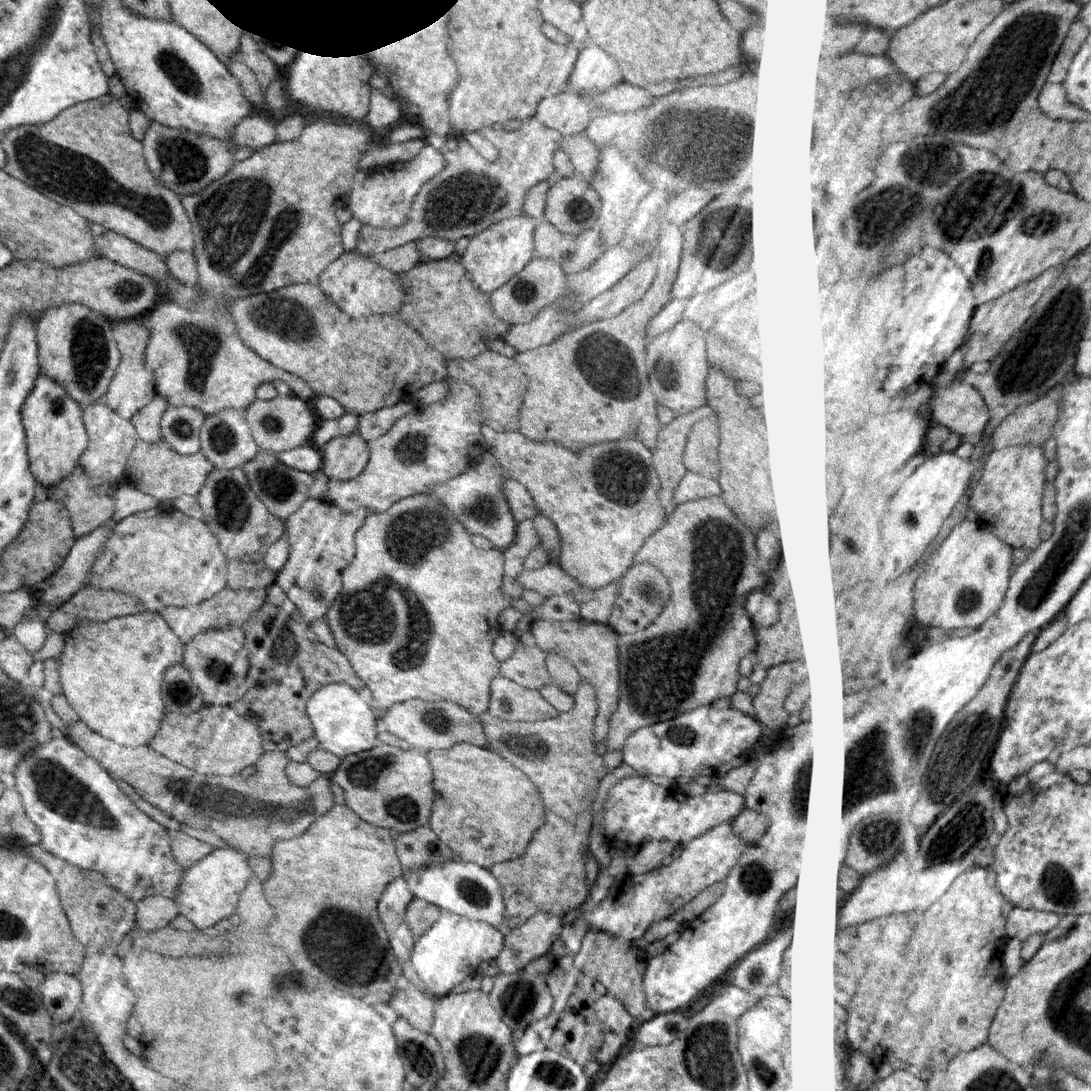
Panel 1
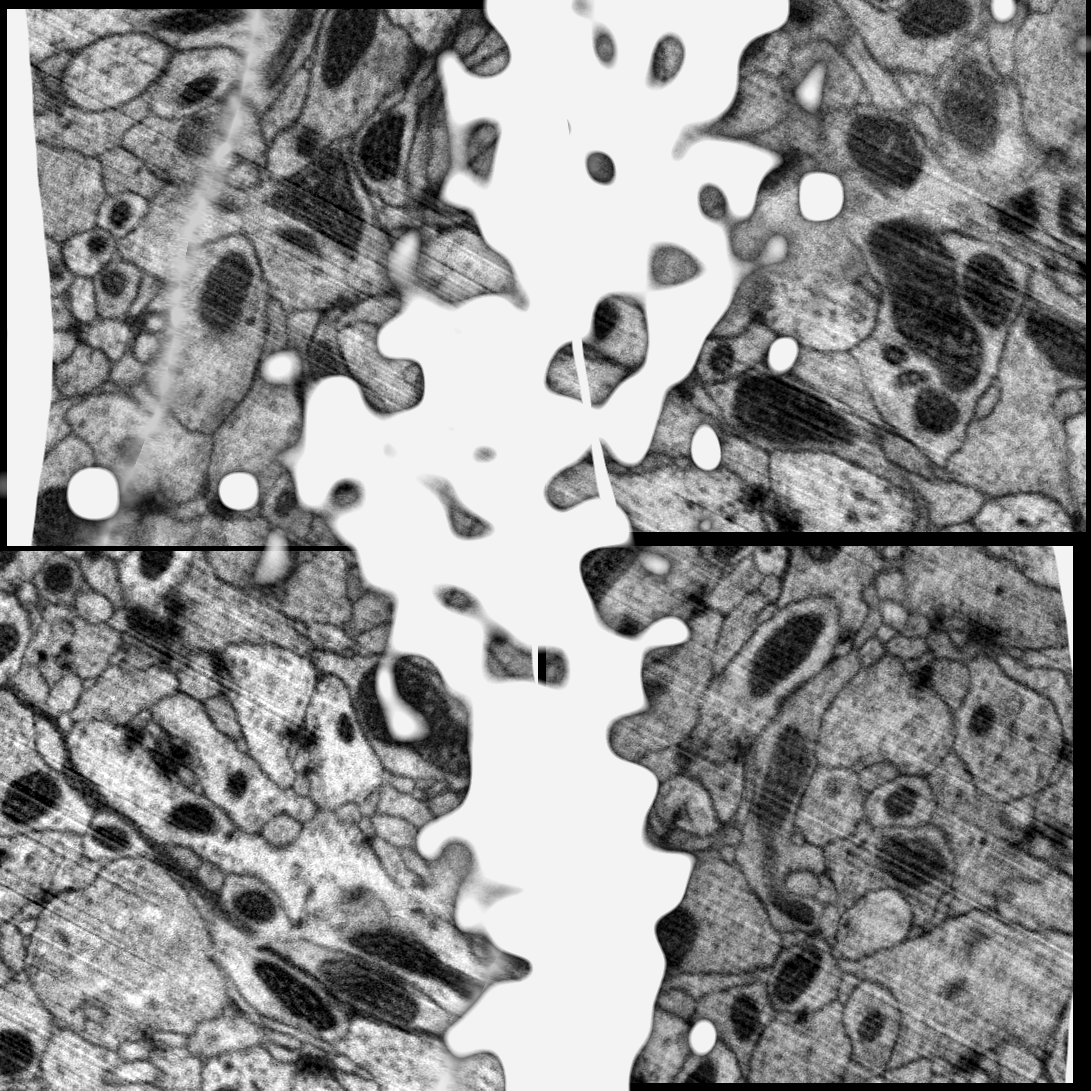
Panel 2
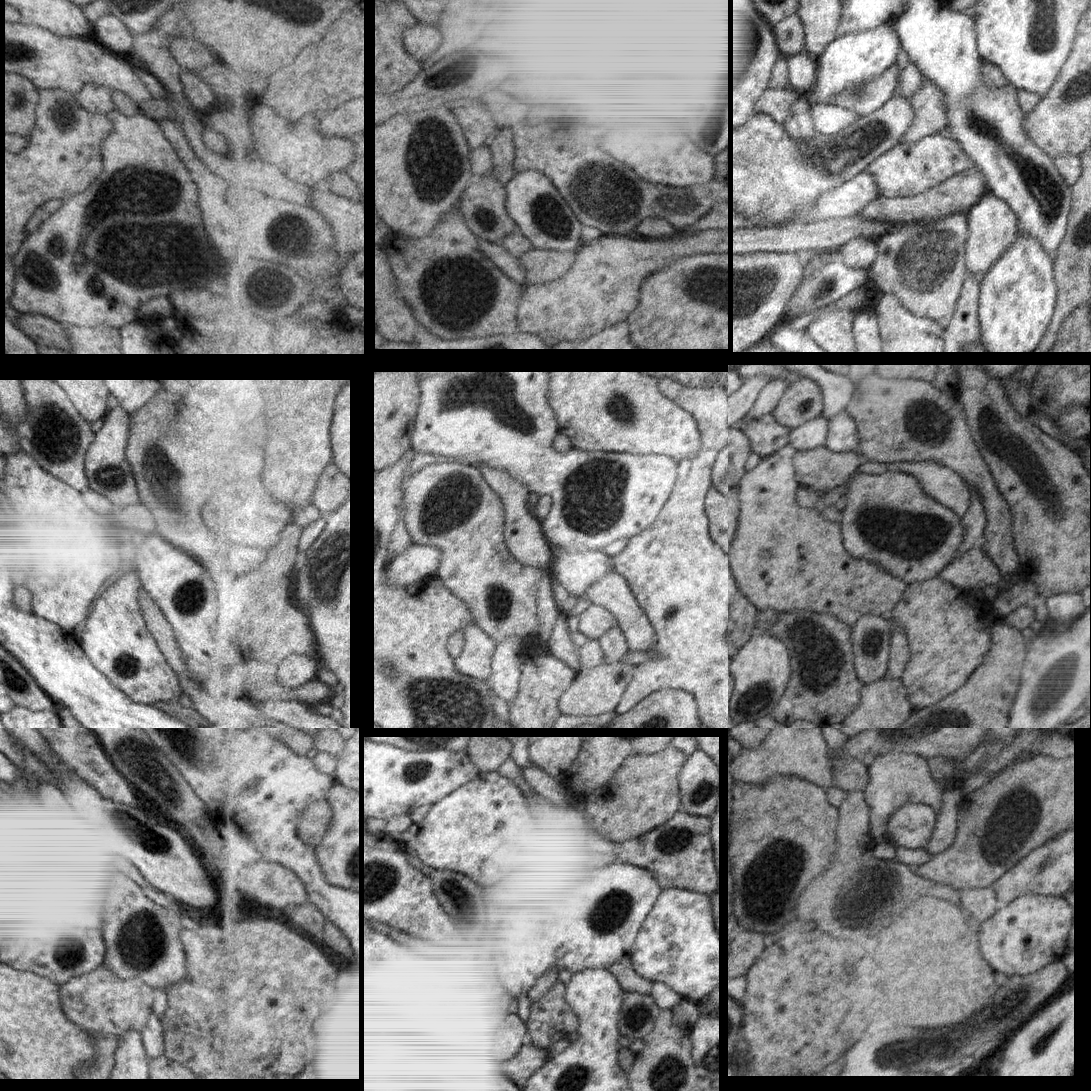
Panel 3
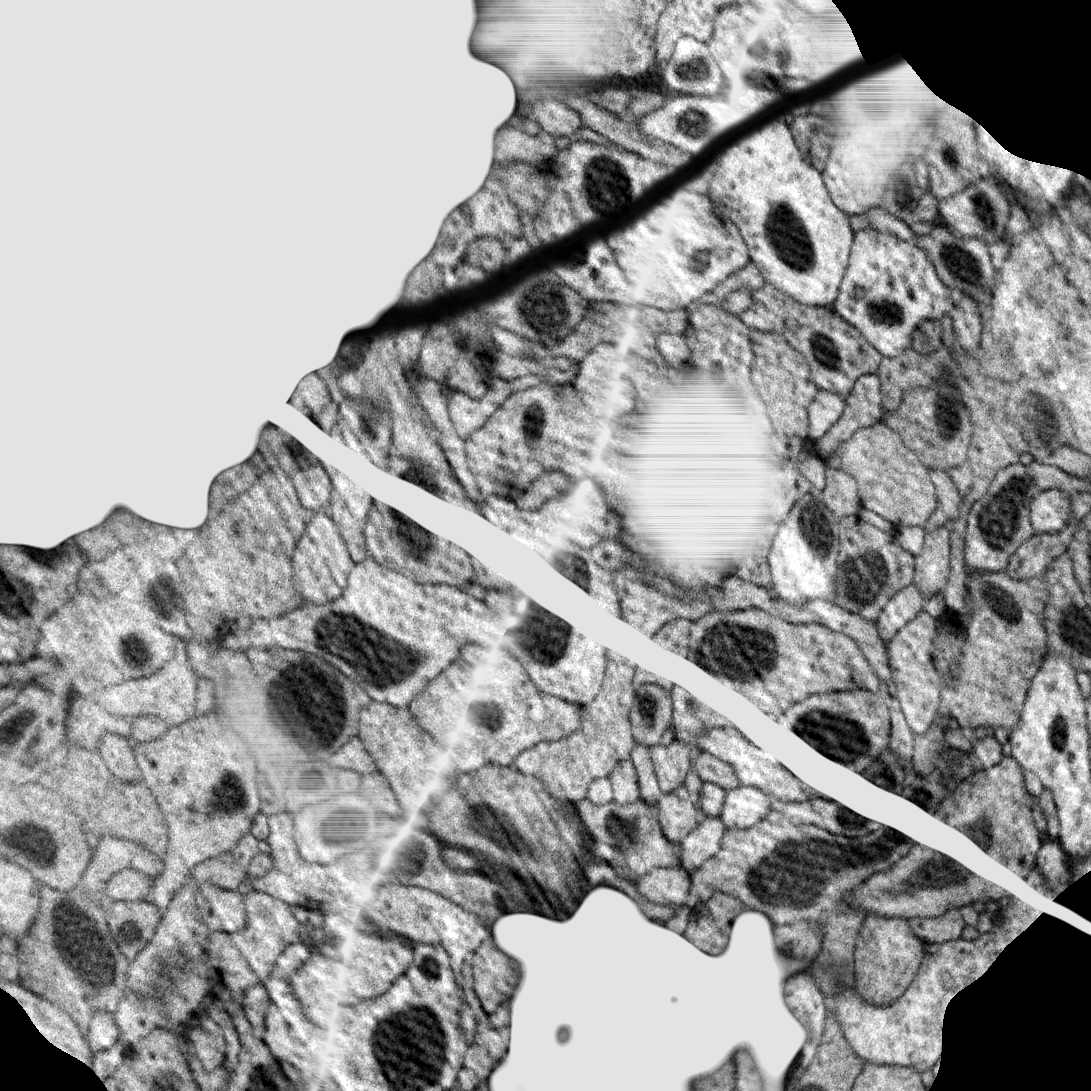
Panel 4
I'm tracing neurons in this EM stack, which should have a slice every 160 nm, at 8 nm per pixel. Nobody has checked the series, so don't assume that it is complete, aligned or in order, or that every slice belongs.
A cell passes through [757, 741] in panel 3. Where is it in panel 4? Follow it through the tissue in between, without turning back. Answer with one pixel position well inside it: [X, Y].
[840, 495]

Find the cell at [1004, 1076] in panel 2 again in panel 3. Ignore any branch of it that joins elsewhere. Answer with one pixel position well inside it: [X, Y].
[612, 592]

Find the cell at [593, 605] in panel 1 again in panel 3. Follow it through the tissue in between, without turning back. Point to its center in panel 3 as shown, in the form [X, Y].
[398, 635]

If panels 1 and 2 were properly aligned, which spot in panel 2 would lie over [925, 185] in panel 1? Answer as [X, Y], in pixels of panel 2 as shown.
[955, 283]

